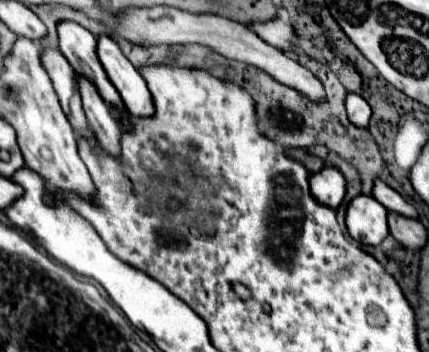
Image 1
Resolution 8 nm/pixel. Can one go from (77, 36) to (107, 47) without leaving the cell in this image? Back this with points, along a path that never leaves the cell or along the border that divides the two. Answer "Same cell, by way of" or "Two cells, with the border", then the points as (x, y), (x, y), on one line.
Two cells, with the border (96, 33), (96, 50), (99, 62), (102, 64), (110, 83), (118, 90), (124, 102), (124, 109)

